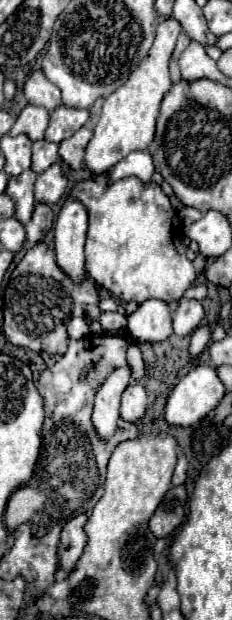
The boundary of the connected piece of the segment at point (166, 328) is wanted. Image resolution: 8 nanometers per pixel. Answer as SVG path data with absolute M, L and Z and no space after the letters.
M144 300L128 316L128 334L138 342L162 342L172 334L170 306L164 300Z

